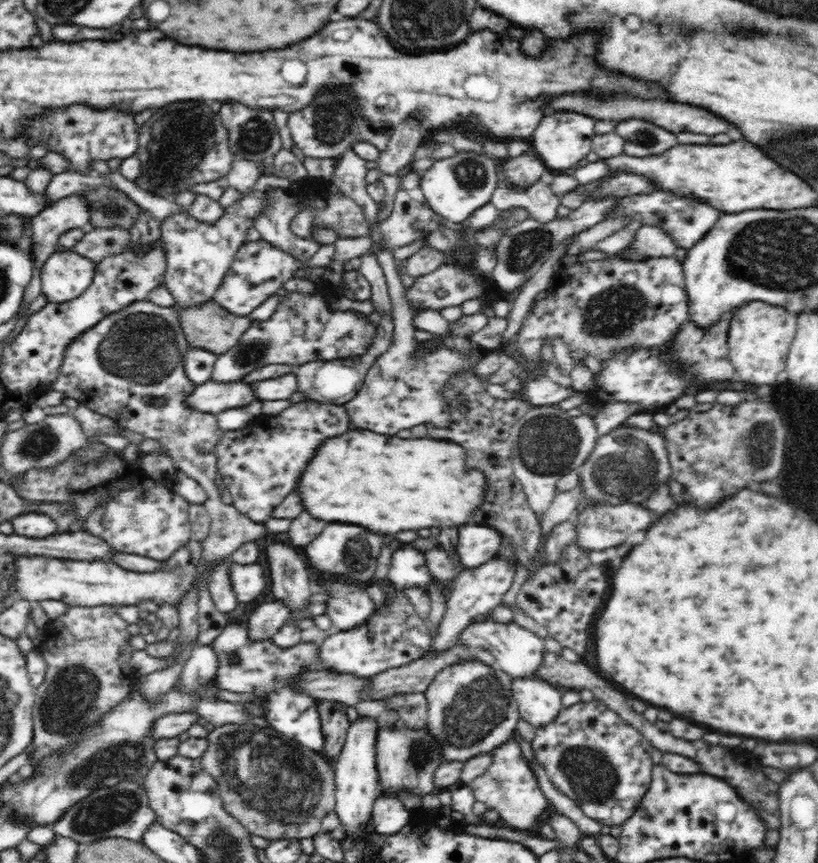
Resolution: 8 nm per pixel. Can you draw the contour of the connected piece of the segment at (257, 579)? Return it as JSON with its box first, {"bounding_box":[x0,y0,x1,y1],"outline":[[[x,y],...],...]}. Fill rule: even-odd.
{"bounding_box":[229,562,270,603],"outline":[[[230,562],[229,574],[236,600],[240,603],[250,603],[258,598],[263,594],[270,580],[264,568],[258,563],[240,565]]]}

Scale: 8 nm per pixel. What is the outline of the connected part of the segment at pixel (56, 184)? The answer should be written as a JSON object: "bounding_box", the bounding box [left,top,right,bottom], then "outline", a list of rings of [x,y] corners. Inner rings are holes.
{"bounding_box":[43,168,113,202],"outline":[[[90,168],[86,174],[66,171],[54,174],[43,194],[47,202],[54,202],[72,196],[72,192],[84,192],[101,185],[113,187],[102,174],[98,174],[97,170],[93,168]]]}

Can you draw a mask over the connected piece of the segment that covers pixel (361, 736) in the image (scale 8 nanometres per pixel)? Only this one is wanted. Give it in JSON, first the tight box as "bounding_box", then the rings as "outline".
{"bounding_box":[334,717,381,838],"outline":[[[361,717],[350,723],[347,737],[339,754],[339,757],[334,761],[335,772],[335,806],[334,812],[338,816],[338,820],[342,822],[344,830],[348,836],[358,838],[360,830],[364,828],[364,824],[370,822],[370,814],[373,811],[373,804],[376,798],[381,794],[381,784],[379,772],[377,771],[376,762],[376,728],[379,721],[371,717]]]}

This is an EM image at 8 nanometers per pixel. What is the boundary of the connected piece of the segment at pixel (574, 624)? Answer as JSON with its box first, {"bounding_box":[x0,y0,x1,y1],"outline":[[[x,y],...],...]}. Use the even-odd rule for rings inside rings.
{"bounding_box":[515,542,610,657],"outline":[[[575,542],[566,546],[560,554],[560,560],[546,562],[532,580],[522,585],[515,599],[516,609],[545,626],[550,637],[563,647],[574,650],[580,657],[586,652],[586,635],[590,636],[590,626],[604,604],[604,596],[610,584],[606,564],[593,564],[588,558],[589,554],[582,552]]]}

